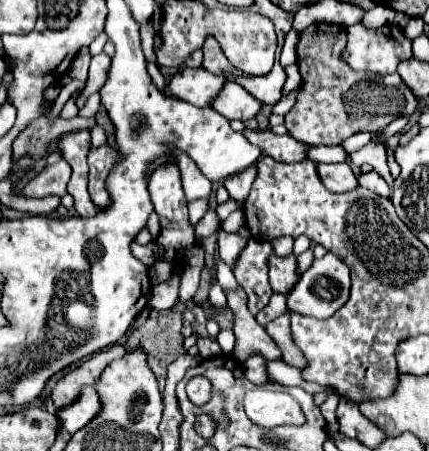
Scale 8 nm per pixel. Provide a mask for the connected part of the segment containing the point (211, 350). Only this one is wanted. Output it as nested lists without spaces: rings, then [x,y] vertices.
[[[199,336],[197,340],[199,355],[205,360],[222,354],[221,348],[215,339]]]

